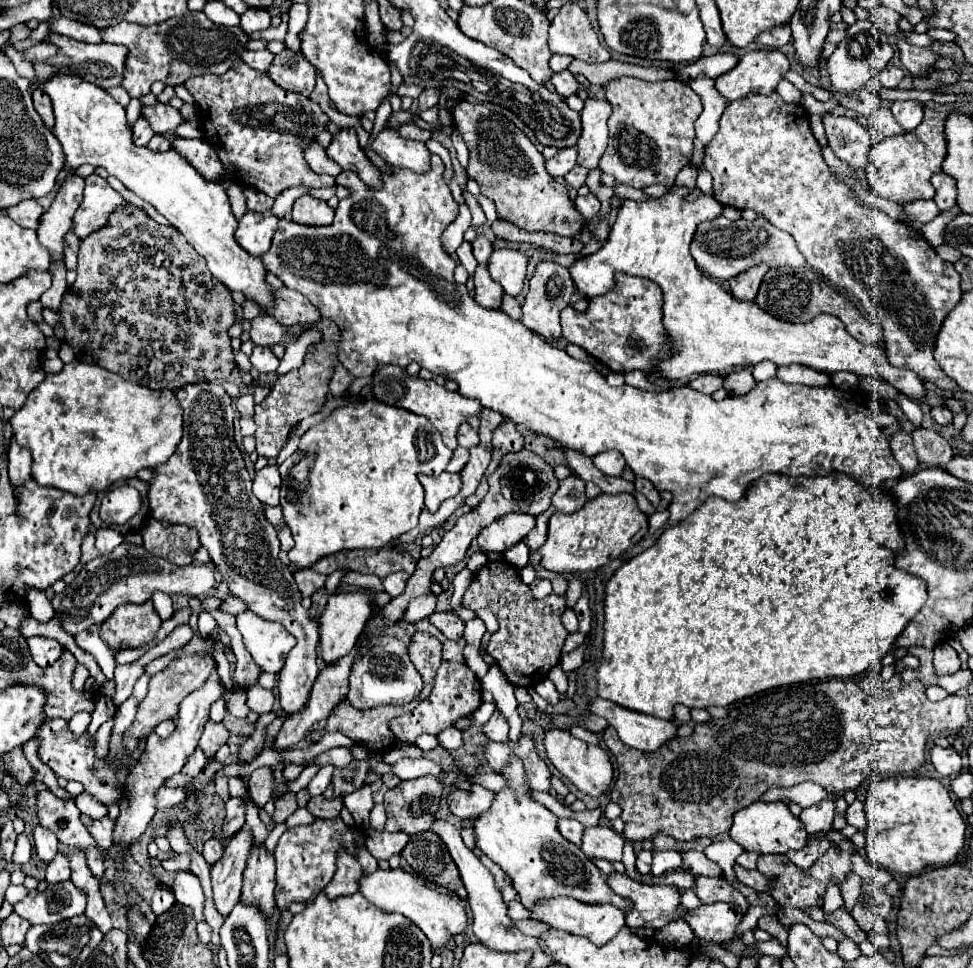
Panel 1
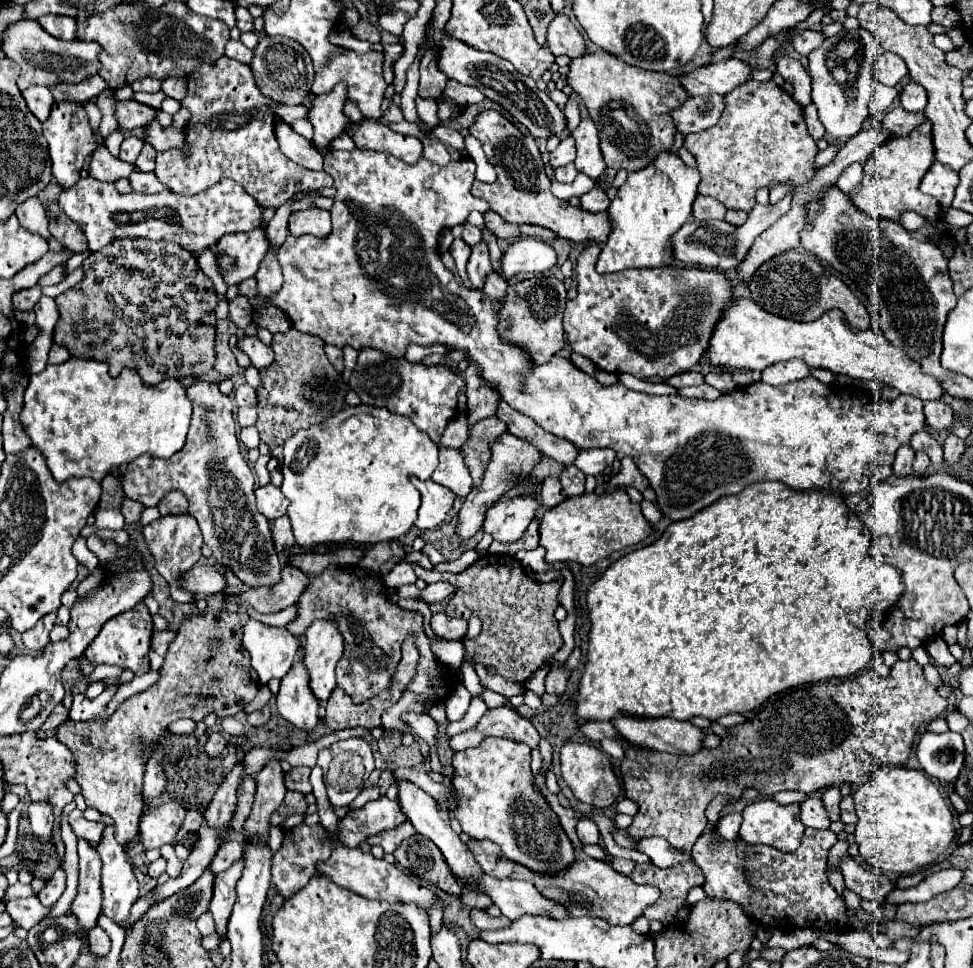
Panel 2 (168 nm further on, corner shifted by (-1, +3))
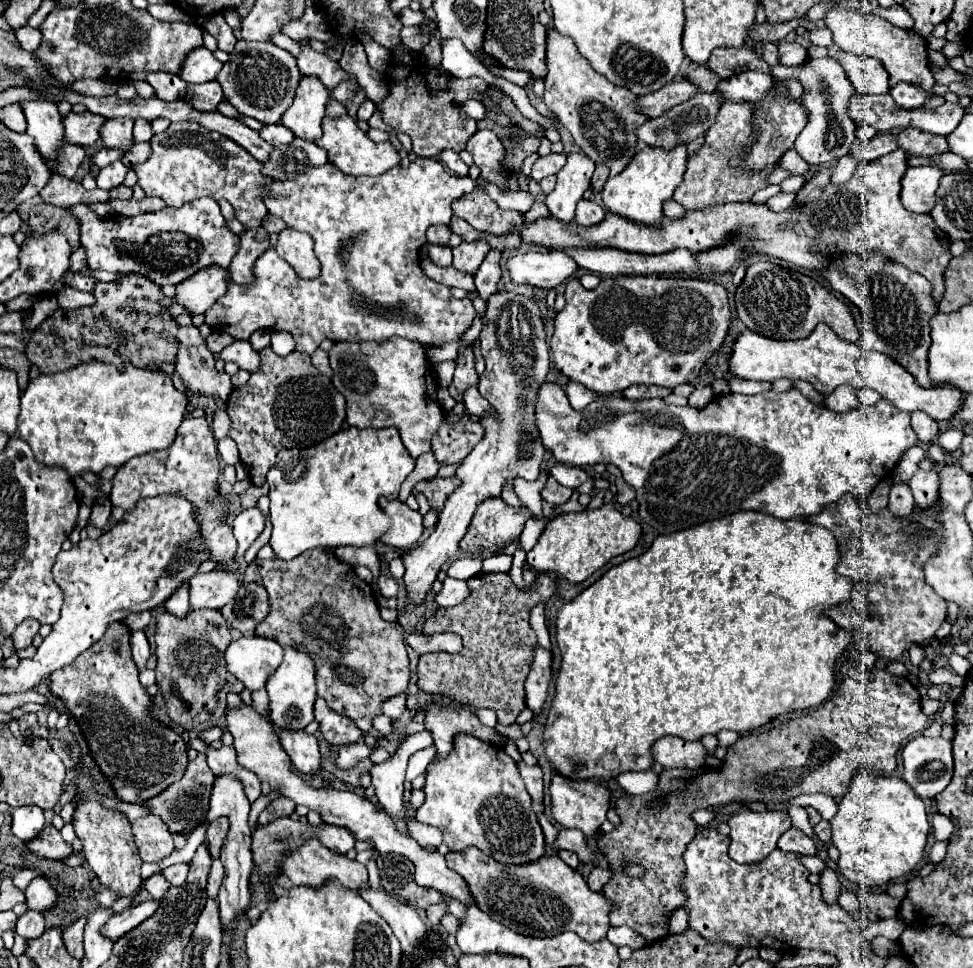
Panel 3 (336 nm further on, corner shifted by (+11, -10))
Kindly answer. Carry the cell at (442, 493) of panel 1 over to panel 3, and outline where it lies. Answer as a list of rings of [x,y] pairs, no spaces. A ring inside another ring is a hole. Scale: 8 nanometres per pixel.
[[[380,498],[380,506],[392,516],[392,526],[382,536],[382,542],[396,548],[412,548],[426,532],[422,514],[418,510],[412,510],[406,502],[400,502],[398,498]]]

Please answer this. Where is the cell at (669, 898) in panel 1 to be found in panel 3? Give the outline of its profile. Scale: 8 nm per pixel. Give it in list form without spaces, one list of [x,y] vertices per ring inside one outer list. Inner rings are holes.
[[[466,848],[464,852],[448,852],[446,864],[468,882],[480,910],[516,932],[526,936],[556,936],[570,930],[586,942],[598,942],[608,934],[612,900],[602,892],[592,892],[582,874],[558,856],[544,856],[526,866],[508,866],[492,860],[492,856],[486,856],[478,848]]]

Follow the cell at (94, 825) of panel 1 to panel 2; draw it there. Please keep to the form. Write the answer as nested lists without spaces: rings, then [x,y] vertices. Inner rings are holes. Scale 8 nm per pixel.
[[[74,809],[70,815],[68,815],[68,823],[74,831],[74,835],[78,839],[84,839],[88,841],[90,845],[96,845],[100,841],[100,835],[104,831],[104,825],[102,823],[96,823],[96,821],[86,821],[82,817],[82,811],[80,809]]]

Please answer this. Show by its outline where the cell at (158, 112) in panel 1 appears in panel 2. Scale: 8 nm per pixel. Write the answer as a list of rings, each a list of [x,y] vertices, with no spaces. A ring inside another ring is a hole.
[[[132,99],[116,103],[116,121],[120,129],[144,127],[154,117],[156,117],[156,111],[152,111],[152,107],[144,107],[142,103],[136,103]]]

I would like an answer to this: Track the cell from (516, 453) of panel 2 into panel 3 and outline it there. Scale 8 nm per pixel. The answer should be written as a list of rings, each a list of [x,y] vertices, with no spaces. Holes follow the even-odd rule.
[[[496,292],[488,298],[488,308],[484,316],[484,326],[480,332],[482,356],[486,360],[486,370],[480,376],[478,390],[492,404],[498,416],[486,414],[480,424],[486,430],[484,440],[476,444],[474,452],[464,458],[464,462],[456,470],[456,478],[460,480],[458,488],[448,496],[440,520],[420,546],[408,550],[402,560],[406,566],[404,584],[408,588],[410,602],[422,602],[426,592],[432,588],[440,566],[460,550],[460,540],[464,532],[468,532],[468,524],[472,516],[488,498],[498,498],[502,486],[508,480],[518,476],[526,480],[536,480],[540,474],[540,464],[544,458],[544,446],[538,438],[538,430],[534,424],[534,400],[536,390],[544,384],[546,374],[550,370],[550,352],[546,344],[546,326],[540,314],[538,304],[532,298],[514,294],[514,292]]]

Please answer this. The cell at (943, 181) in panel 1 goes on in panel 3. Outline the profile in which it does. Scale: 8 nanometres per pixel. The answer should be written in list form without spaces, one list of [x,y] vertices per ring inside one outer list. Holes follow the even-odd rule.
[[[932,166],[908,168],[902,180],[902,204],[910,212],[930,214],[932,204],[936,204],[936,190],[944,172]]]

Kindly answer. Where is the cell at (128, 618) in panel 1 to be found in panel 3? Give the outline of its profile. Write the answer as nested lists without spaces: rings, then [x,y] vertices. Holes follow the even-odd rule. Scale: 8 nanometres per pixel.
[[[124,622],[110,624],[104,638],[98,640],[92,648],[88,648],[88,652],[82,652],[80,658],[76,658],[70,666],[56,670],[50,676],[50,690],[66,702],[68,712],[80,722],[96,764],[110,778],[112,786],[116,788],[122,800],[146,802],[184,776],[188,766],[186,742],[178,734],[174,734],[166,726],[160,726],[148,716],[148,706],[152,698],[138,680],[138,668],[130,652],[130,628]]]

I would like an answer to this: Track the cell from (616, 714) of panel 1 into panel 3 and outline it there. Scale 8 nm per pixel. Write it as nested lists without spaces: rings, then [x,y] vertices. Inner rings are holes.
[[[664,736],[652,746],[652,758],[664,768],[700,768],[704,766],[706,750],[700,742]]]

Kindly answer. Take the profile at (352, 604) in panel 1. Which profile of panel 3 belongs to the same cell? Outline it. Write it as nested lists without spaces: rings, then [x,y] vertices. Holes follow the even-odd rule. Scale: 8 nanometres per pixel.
[[[284,648],[284,662],[266,682],[266,690],[270,696],[270,718],[278,724],[278,728],[302,730],[314,720],[314,702],[316,702],[316,664],[298,648]]]

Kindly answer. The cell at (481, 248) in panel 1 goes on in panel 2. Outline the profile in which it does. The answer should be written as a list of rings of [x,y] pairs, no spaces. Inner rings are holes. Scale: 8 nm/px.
[[[462,223],[462,239],[464,239],[468,245],[478,243],[478,241],[482,239],[482,231],[476,229],[476,227],[470,225],[470,223]]]

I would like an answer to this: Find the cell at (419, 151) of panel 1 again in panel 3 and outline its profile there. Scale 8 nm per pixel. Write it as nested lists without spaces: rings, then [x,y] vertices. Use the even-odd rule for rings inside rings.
[[[350,116],[342,118],[324,118],[322,122],[322,138],[316,142],[320,148],[328,150],[328,162],[332,162],[342,172],[348,172],[352,176],[380,176],[382,172],[388,172],[390,168],[400,164],[400,154],[390,142],[372,142],[364,130],[358,128],[356,120]]]

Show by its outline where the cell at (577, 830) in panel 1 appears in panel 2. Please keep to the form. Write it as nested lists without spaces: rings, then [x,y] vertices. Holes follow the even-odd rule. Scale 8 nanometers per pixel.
[[[582,819],[582,821],[578,821],[576,831],[578,831],[578,839],[580,839],[584,845],[596,845],[596,843],[600,841],[598,827],[596,827],[596,823],[590,821],[590,819]]]

